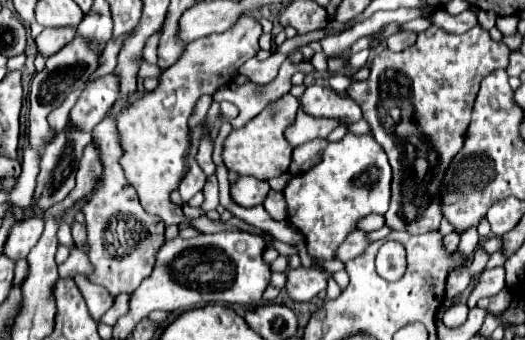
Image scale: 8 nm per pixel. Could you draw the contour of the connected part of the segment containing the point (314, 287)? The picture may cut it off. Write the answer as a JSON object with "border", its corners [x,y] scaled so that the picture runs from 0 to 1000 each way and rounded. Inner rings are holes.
{"border":[[[550,791],[547,797],[547,868],[558,885],[581,891],[592,885],[596,874],[604,874],[611,856],[623,850],[623,821],[627,821],[627,797],[608,797],[608,791]]]}

